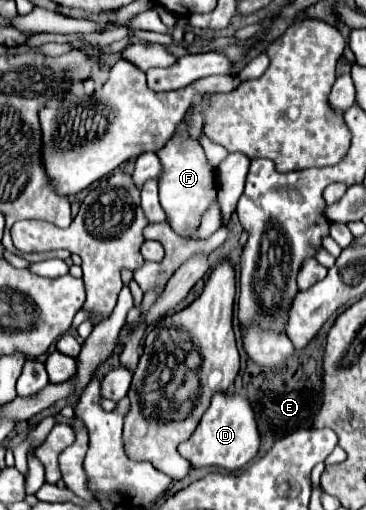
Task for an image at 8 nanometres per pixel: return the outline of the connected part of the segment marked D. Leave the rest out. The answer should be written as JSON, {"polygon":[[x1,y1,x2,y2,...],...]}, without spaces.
{"polygon":[[217,393,211,399,209,409,203,413,195,433,179,445,181,457,185,457,193,469,221,467,225,471,237,471,247,465,259,451,259,431,249,401,241,395]]}

